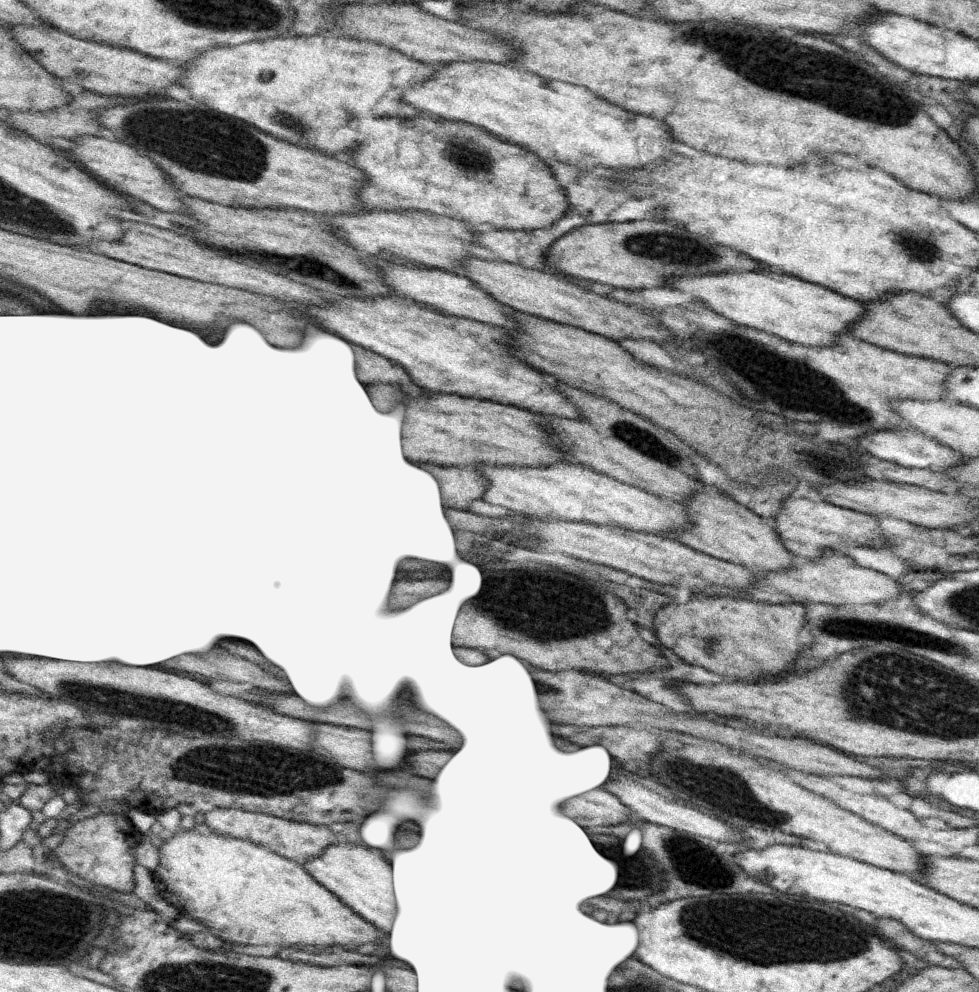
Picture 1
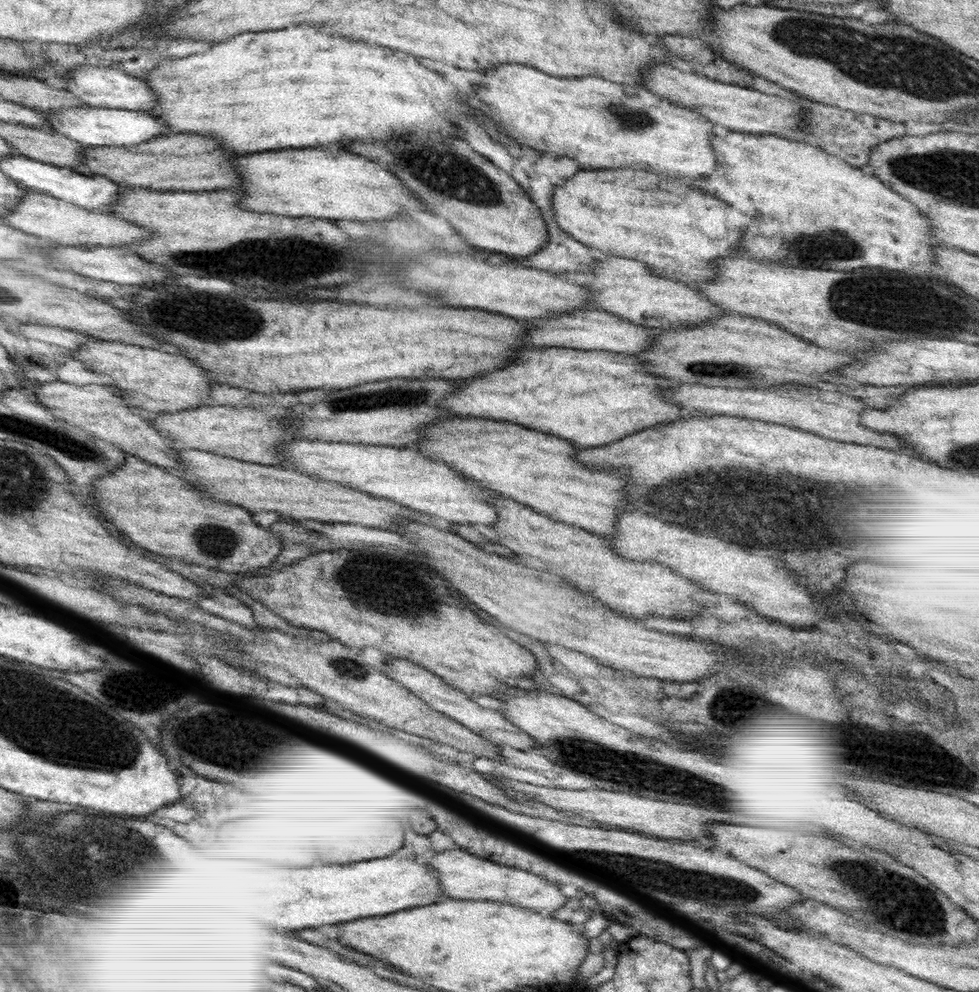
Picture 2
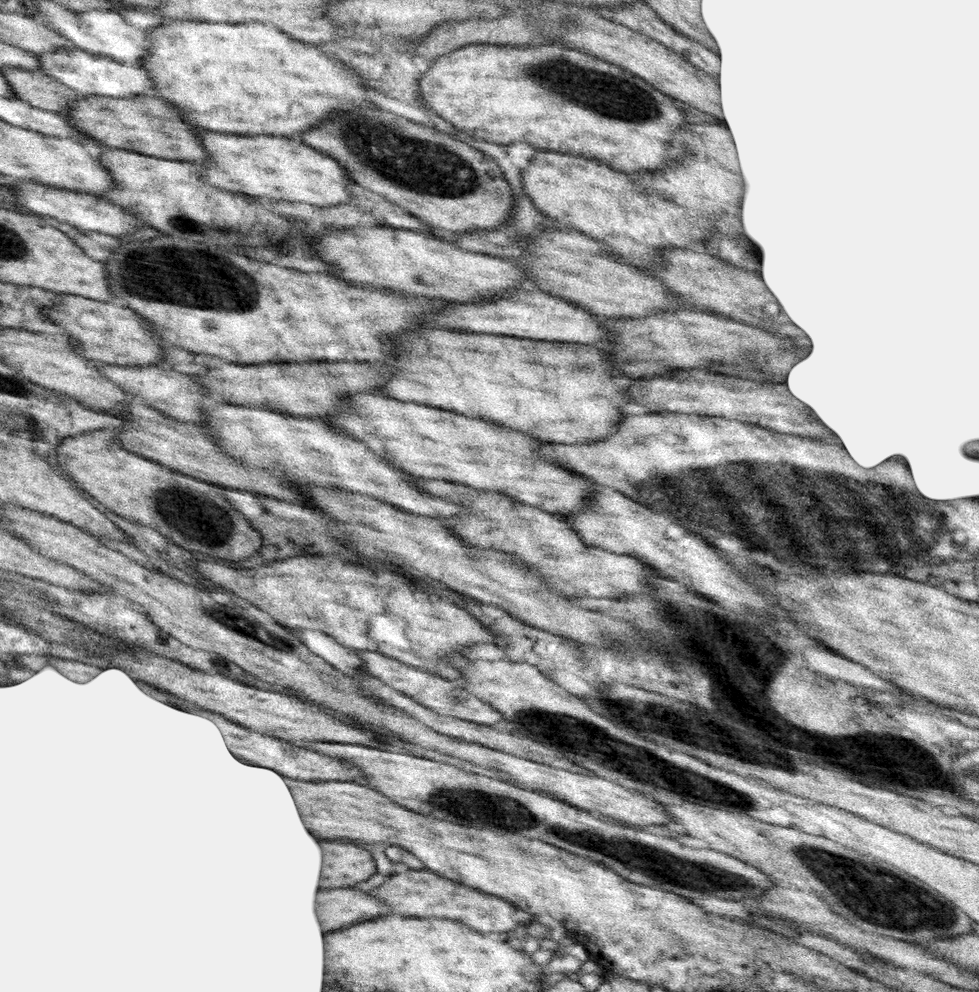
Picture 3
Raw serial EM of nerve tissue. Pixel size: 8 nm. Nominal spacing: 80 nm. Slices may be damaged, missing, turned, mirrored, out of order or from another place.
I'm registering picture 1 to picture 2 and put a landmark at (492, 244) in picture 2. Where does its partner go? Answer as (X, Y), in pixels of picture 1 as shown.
(619, 282)

